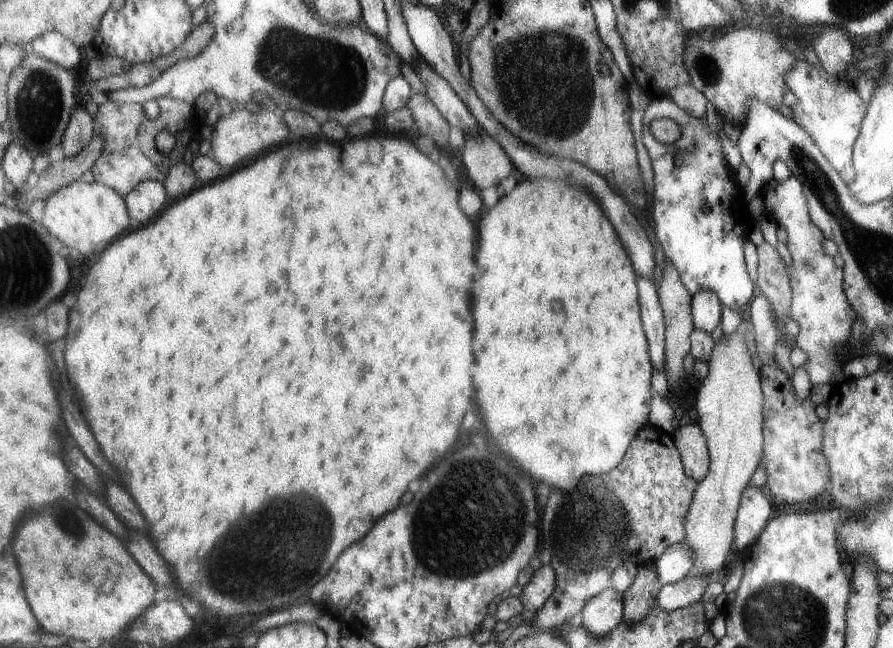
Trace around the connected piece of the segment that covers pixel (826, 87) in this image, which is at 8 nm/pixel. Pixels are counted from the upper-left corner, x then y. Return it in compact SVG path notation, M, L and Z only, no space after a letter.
M805 58L785 72L785 86L795 96L795 102L789 106L791 120L803 128L803 132L813 140L815 148L819 148L829 166L841 174L841 170L851 162L853 144L859 136L867 104L859 98L847 74L831 76L823 68L807 64Z

